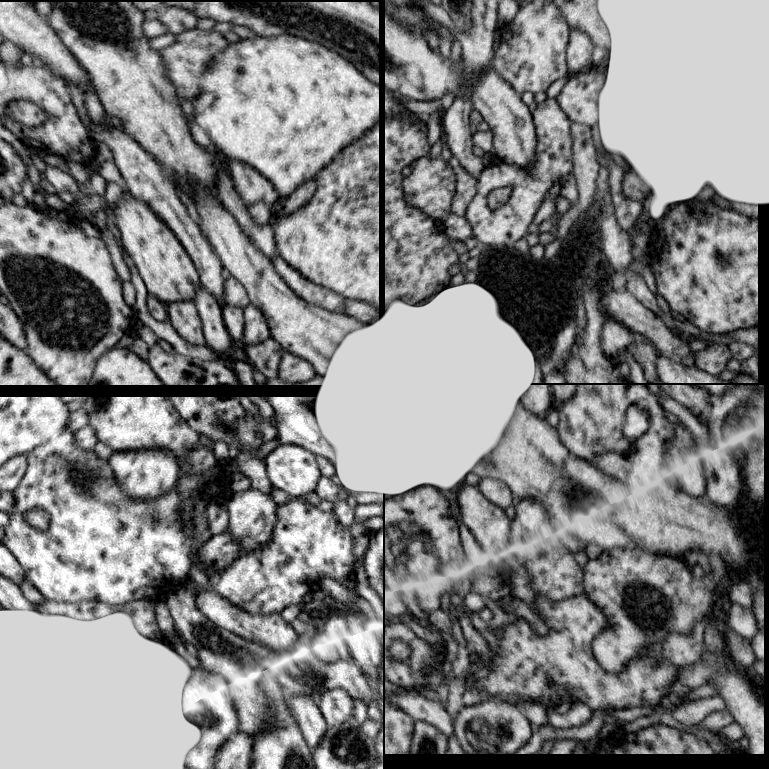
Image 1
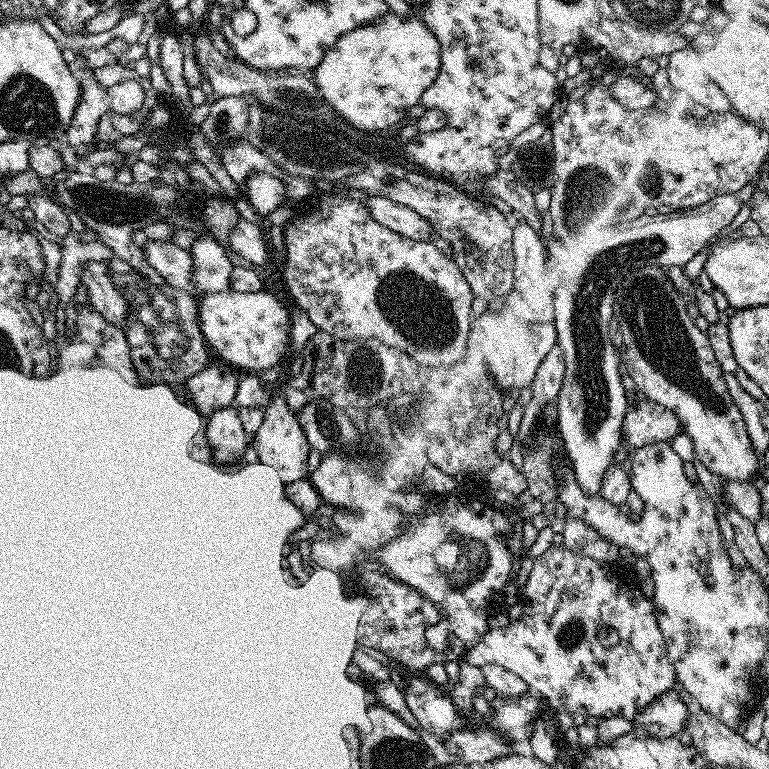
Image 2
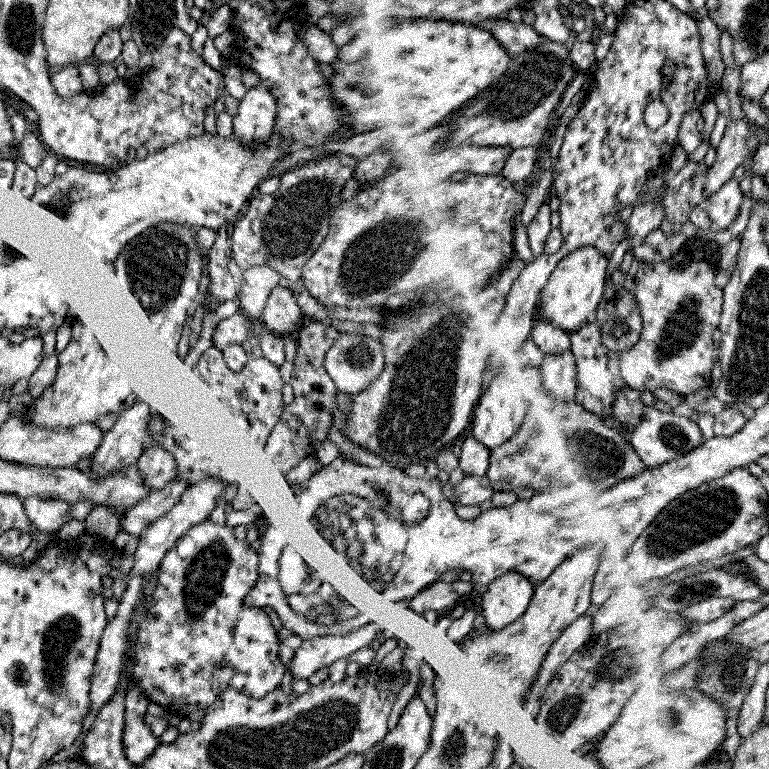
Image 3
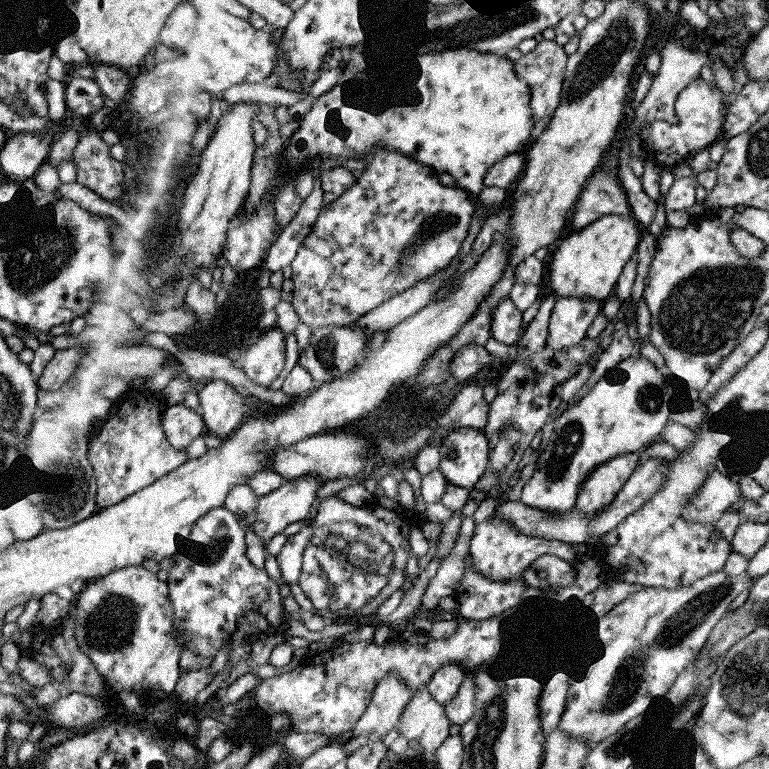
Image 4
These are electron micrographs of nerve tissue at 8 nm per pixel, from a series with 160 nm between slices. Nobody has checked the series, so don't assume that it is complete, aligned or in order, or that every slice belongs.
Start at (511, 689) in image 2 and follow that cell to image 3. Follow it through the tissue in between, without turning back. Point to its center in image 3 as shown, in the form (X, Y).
(322, 652)

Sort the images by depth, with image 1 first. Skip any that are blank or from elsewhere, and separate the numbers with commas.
1, 4, 3, 2

